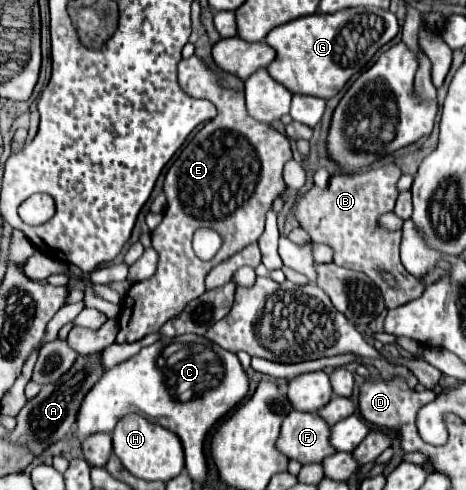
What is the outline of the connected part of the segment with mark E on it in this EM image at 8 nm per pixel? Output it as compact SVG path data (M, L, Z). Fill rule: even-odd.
M192 55L190 59L182 59L178 63L178 85L190 97L212 101L218 109L218 115L208 125L204 125L204 129L196 133L196 137L180 151L178 159L172 163L172 167L166 173L164 195L168 205L166 205L162 223L152 231L152 247L158 253L158 269L150 279L134 283L128 289L118 315L120 331L118 331L116 343L134 343L146 337L148 333L160 331L160 327L168 319L176 317L192 299L198 299L206 291L204 279L212 267L230 259L232 255L242 251L246 245L260 239L260 235L264 233L266 211L270 209L276 197L284 195L284 189L286 189L286 183L282 179L282 167L288 159L292 159L290 141L286 135L278 133L274 127L260 123L246 113L244 93L220 87L216 83L216 77L204 67L204 63L196 55ZM202 227L214 229L222 237L222 247L210 261L198 259L192 249L192 233Z

